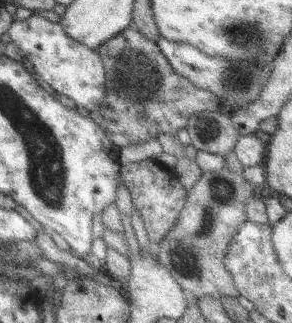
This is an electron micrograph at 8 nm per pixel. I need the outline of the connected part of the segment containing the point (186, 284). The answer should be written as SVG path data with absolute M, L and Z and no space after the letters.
M226 169L202 172L196 184L185 193L185 203L172 227L157 246L156 260L187 295L194 298L222 296L235 298L238 291L222 267L228 242L238 226L246 222L245 201L256 194L254 188L242 178Z

